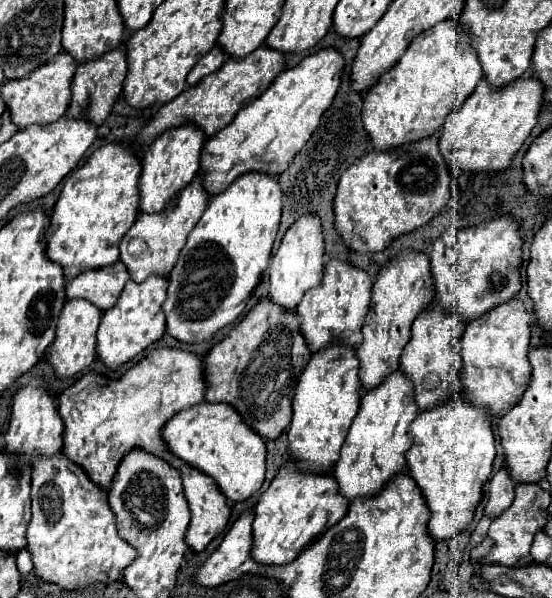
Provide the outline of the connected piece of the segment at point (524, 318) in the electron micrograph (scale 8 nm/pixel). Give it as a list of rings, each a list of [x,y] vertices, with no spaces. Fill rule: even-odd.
[[[518,297],[504,301],[478,319],[466,323],[462,335],[464,367],[460,373],[460,389],[464,391],[464,395],[478,405],[488,405],[492,409],[492,415],[502,415],[512,409],[520,401],[532,375],[528,345],[530,315]]]

